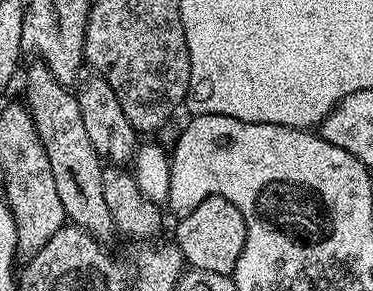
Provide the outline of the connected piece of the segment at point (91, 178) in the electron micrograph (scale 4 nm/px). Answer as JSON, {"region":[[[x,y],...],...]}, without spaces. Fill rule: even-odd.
{"region":[[[33,62],[23,77],[24,96],[24,107],[28,108],[29,117],[35,122],[43,150],[47,150],[47,162],[51,162],[51,174],[55,174],[55,190],[59,190],[59,202],[63,202],[68,223],[87,230],[96,240],[108,241],[115,229],[103,198],[103,161],[95,146],[91,146],[76,95],[59,83],[47,65]]]}

